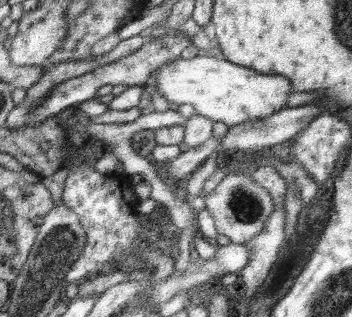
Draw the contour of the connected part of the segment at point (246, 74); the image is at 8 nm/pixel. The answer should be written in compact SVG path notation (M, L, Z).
M210 55L196 56L192 59L178 57L170 64L164 64L155 70L154 89L168 103L192 105L196 114L211 119L213 122L225 123L228 127L242 124L258 118L266 118L272 112L286 106L292 91L290 79L282 75L264 75L254 69L242 67L226 61L224 57Z

